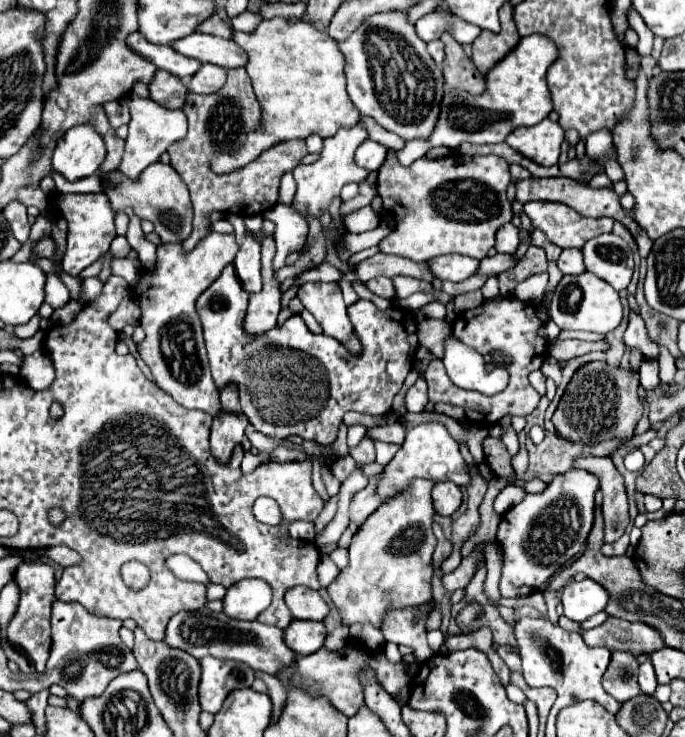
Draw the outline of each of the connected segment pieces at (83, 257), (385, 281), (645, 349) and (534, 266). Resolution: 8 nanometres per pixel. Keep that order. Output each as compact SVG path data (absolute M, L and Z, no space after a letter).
M58 193L52 199L54 211L68 221L68 247L62 259L62 271L78 277L78 273L92 265L108 247L110 241L116 237L114 231L114 213L108 205L108 197L104 193Z
M376 277L376 279L368 281L366 287L368 287L372 293L376 293L376 295L380 295L380 297L386 297L386 299L392 299L392 297L396 295L396 293L394 293L394 285L392 285L392 281L390 281L388 277Z
M630 309L630 321L628 321L628 329L624 333L624 343L630 347L638 347L646 357L656 359L658 357L658 347L646 337L644 331L644 321L642 317Z
M530 245L526 255L518 261L518 265L510 271L504 271L498 275L500 287L508 287L508 277L530 277L534 273L544 273L546 271L546 255L544 249Z

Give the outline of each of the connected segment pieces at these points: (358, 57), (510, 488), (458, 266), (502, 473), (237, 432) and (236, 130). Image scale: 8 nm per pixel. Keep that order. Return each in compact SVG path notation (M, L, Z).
M378 13L376 17L364 21L364 25L360 25L348 41L338 45L346 57L348 95L362 115L374 117L384 129L394 131L406 141L414 137L428 137L428 133L432 133L436 113L440 113L440 97L444 95L444 77L440 67L428 55L426 43L416 37L414 25L408 23L406 13Z
M509 484L496 497L493 505L494 510L502 516L508 509L520 503L526 495L527 493L522 487Z
M440 255L428 261L428 267L434 277L448 281L464 281L476 273L478 261L464 255Z
M488 435L484 439L484 455L486 455L486 463L492 469L492 473L500 479L506 479L508 483L514 483L514 469L510 465L510 453L504 447L504 443L498 437Z
M220 411L214 417L212 435L210 435L210 449L216 459L220 459L222 463L230 459L234 445L240 443L244 437L246 425L248 425L246 415L238 415L238 413Z
M244 67L228 69L226 85L212 93L212 95L192 95L188 93L188 103L184 107L184 113L188 117L188 137L176 141L168 147L170 165L180 173L182 181L190 189L192 207L194 207L194 229L190 237L182 243L184 251L194 249L196 241L200 241L204 235L210 233L210 221L206 215L210 211L220 213L238 214L243 217L258 215L270 209L278 199L278 185L280 177L286 171L292 171L304 155L308 155L306 141L304 139L292 139L292 141L280 141L266 149L256 161L248 163L240 171L218 175L210 169L210 159L216 153L234 153L240 149L246 141L248 131L254 131L260 127L260 105L252 91L252 85L248 81L248 75Z

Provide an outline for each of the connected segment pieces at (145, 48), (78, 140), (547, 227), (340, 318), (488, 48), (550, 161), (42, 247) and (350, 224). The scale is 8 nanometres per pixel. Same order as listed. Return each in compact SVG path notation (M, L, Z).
M130 33L126 39L126 45L132 51L136 51L140 57L154 63L158 69L164 69L164 71L168 71L180 79L192 77L202 65L196 59L190 59L190 57L176 53L170 45L154 45L154 43L146 41L140 33Z
M78 125L68 129L56 143L52 169L70 181L92 175L106 157L104 137L94 125Z
M528 201L524 203L524 213L530 217L534 229L544 231L546 237L562 249L566 247L582 249L582 245L588 239L610 233L614 225L610 217L600 219L582 217L568 205L548 201Z
M304 283L296 297L322 325L324 335L340 339L352 353L360 353L360 343L352 333L352 325L346 315L346 303L336 283Z
M504 3L500 7L500 23L502 31L492 33L492 31L482 31L476 41L472 43L472 59L476 67L480 67L480 73L484 75L500 57L504 57L518 41L520 35L516 31L514 19L512 19L512 5Z
M544 119L532 127L518 127L506 137L506 143L514 151L544 167L558 163L562 141L564 131L550 119Z
M44 237L44 239L38 241L38 245L36 245L36 257L48 257L48 259L56 257L56 247L54 247L52 237Z
M370 205L346 215L346 229L350 233L370 231L370 229L376 229L378 225L380 225L380 217L378 217L378 213L374 213L374 209Z

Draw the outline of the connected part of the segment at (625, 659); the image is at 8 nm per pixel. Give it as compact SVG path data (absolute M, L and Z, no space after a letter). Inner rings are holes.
M612 651L608 671L602 677L604 689L620 703L640 693L638 685L638 661L628 651Z

